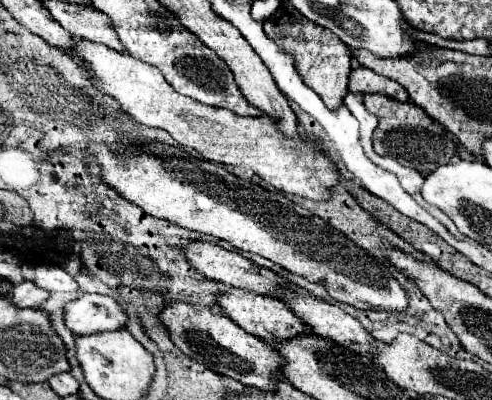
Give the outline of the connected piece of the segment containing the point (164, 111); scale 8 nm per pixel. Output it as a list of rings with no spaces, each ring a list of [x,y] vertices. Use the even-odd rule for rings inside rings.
[[[79,39],[75,41],[73,51],[65,53],[87,71],[89,81],[93,81],[99,91],[111,95],[137,123],[169,131],[177,143],[195,149],[203,159],[253,169],[253,173],[265,183],[285,193],[295,193],[315,201],[329,199],[329,187],[339,183],[335,165],[317,151],[317,145],[309,147],[305,141],[299,145],[285,141],[269,117],[237,117],[227,109],[207,107],[195,99],[179,95],[157,67],[143,63],[129,53],[113,51],[103,43]]]

